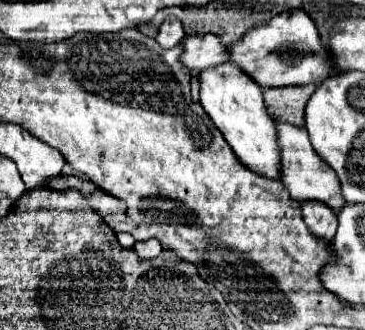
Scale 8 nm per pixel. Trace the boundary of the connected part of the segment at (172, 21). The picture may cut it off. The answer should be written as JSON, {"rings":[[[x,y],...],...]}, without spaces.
{"rings":[[[167,16],[163,20],[163,24],[159,26],[159,34],[155,36],[155,40],[159,42],[161,48],[173,48],[183,40],[183,36],[185,36],[185,32],[181,26],[181,20],[175,16]]]}

